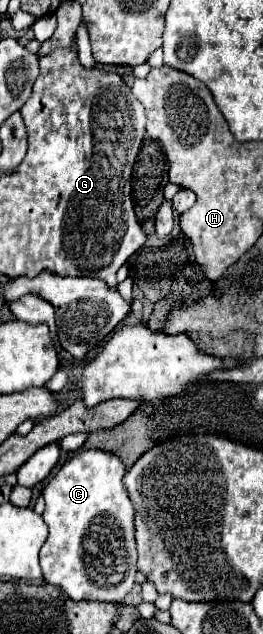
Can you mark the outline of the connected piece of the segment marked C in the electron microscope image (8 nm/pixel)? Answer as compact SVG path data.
M97 449L81 451L73 455L43 489L43 499L47 505L43 521L49 527L49 537L39 551L43 581L59 587L73 601L85 599L85 601L121 603L135 583L137 553L133 529L133 505L123 485L125 471L127 469L119 461L119 457L111 453L103 453Z

